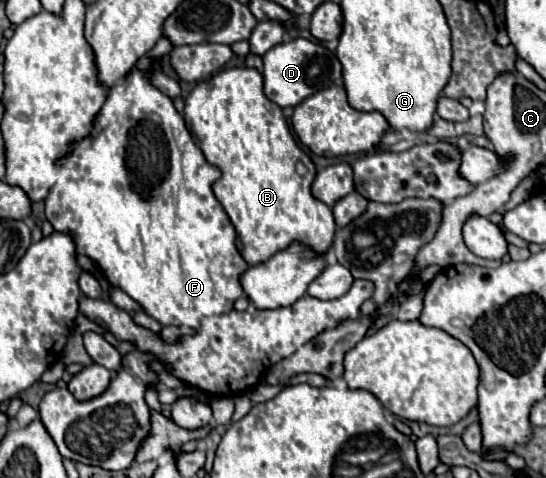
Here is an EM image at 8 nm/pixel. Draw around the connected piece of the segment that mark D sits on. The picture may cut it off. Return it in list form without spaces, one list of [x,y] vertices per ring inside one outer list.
[[[303,37],[279,43],[263,55],[263,79],[265,79],[265,95],[279,107],[295,107],[309,95],[327,89],[335,83],[339,85],[343,83],[341,63],[335,57],[335,53]]]

